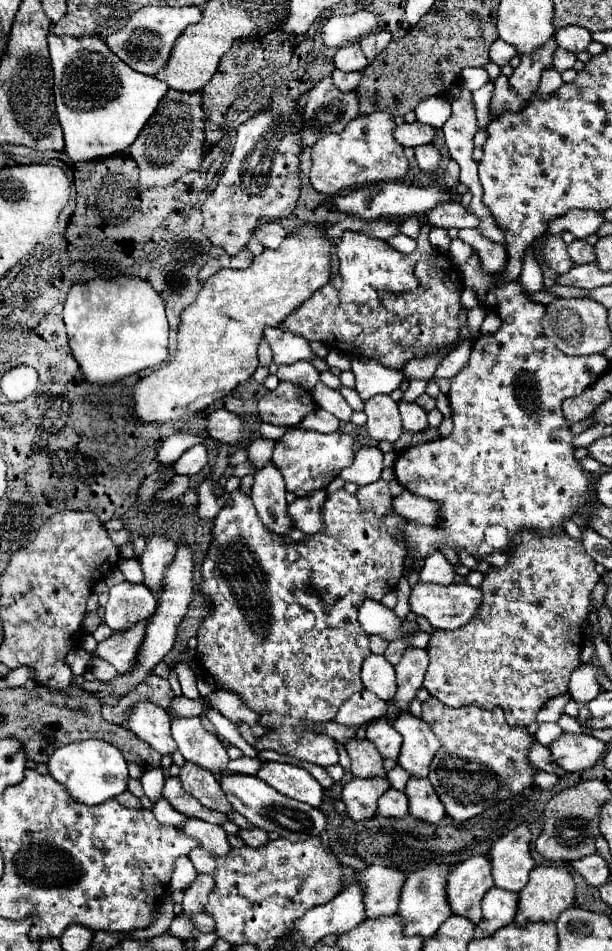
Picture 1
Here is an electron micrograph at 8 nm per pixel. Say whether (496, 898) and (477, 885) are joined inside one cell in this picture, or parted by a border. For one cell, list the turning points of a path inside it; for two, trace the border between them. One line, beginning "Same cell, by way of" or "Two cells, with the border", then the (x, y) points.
Two cells, with the border (475, 925), (478, 924), (478, 922), (481, 920), (481, 903), (484, 899), (484, 896), (493, 887), (495, 887)

